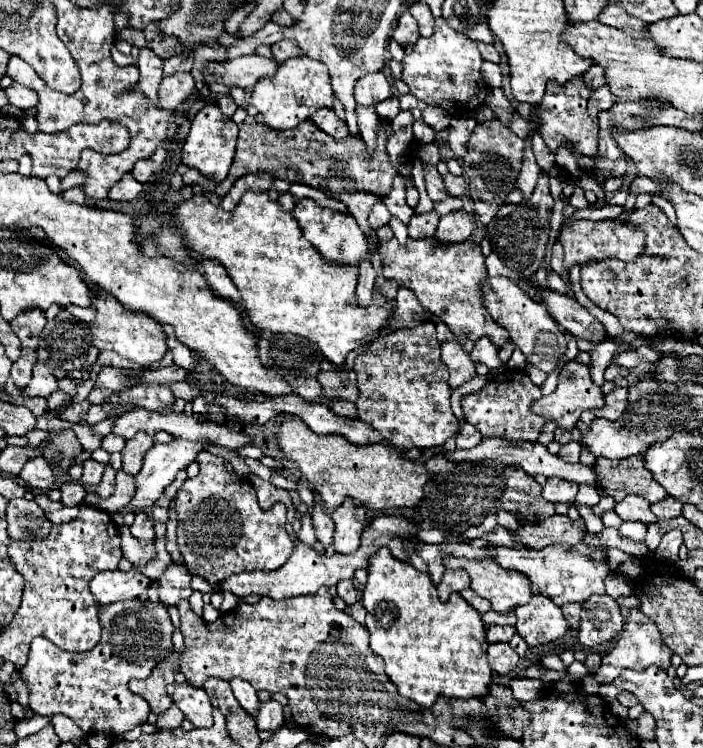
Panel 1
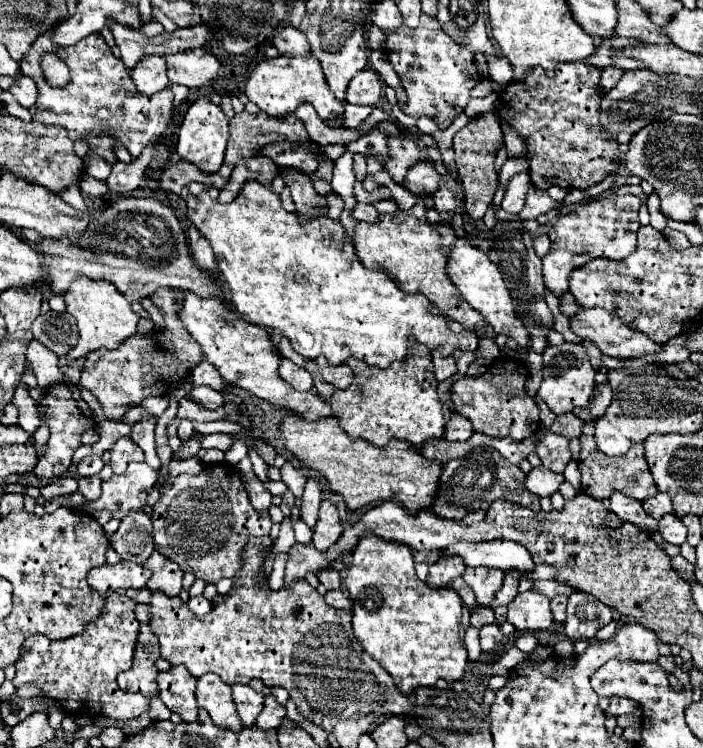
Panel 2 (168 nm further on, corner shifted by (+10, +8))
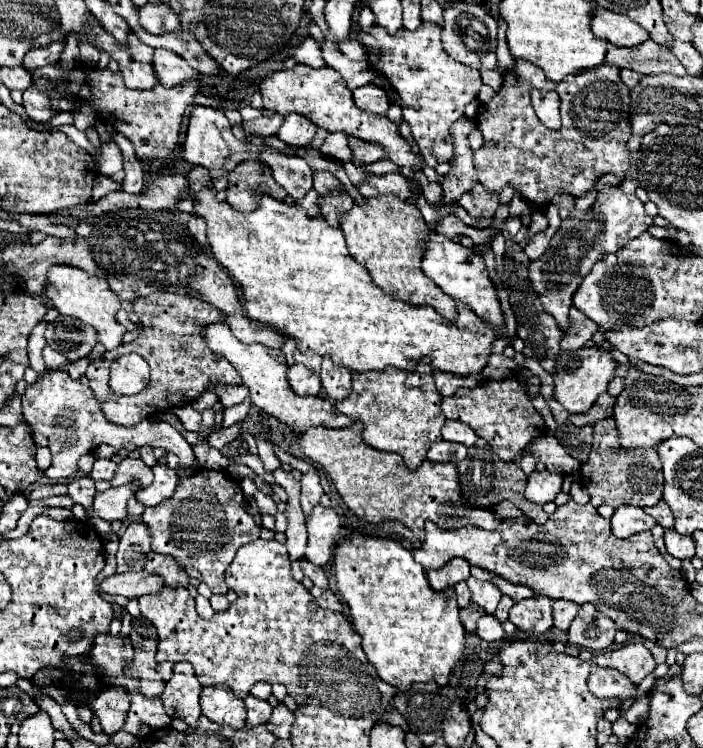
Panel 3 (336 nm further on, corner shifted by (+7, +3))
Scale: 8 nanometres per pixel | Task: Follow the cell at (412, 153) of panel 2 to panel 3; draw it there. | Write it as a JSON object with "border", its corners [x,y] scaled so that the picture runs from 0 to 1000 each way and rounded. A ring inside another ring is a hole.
{"border":[[[504,183],[495,186],[495,197],[501,199],[501,218],[506,223],[515,223],[515,221],[523,221],[523,218],[541,215],[546,210],[546,205],[543,205],[543,199],[538,194],[529,194],[529,191],[504,186]]]}

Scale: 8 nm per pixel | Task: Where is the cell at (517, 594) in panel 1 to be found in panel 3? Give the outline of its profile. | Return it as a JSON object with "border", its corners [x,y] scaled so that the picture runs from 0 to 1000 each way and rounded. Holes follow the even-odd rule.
{"border":[[[666,771],[663,779],[666,779],[669,793],[671,793],[669,803],[677,806],[683,814],[688,814],[688,820],[703,820],[703,814],[711,806],[711,798],[714,798],[714,793],[708,790],[708,785],[703,785],[694,777],[680,777],[674,771]]]}

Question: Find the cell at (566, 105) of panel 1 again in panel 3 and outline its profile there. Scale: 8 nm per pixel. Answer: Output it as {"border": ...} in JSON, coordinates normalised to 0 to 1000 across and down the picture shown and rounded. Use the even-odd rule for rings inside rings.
{"border":[[[734,79],[728,92],[717,98],[717,108],[711,122],[688,140],[683,140],[677,154],[677,167],[686,175],[688,197],[674,205],[674,223],[680,231],[680,245],[688,247],[694,258],[711,258],[720,247],[728,247],[743,266],[757,271],[762,279],[777,279],[782,266],[794,258],[811,258],[817,263],[831,261],[845,250],[851,234],[873,231],[888,234],[896,221],[893,202],[893,143],[896,143],[896,119],[882,106],[882,90],[851,87],[842,92],[822,95],[808,100],[802,108],[788,111],[777,106],[768,90]],[[762,116],[768,122],[791,122],[797,127],[797,148],[799,148],[799,172],[782,175],[762,156],[754,138],[754,119]]]}

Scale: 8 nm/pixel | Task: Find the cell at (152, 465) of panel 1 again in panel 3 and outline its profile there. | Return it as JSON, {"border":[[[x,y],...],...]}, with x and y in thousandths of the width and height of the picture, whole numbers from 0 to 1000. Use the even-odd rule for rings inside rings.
{"border":[[[182,646],[165,654],[154,654],[148,659],[137,659],[131,678],[122,683],[125,691],[142,691],[148,697],[176,697],[179,689],[179,670],[193,659],[196,646]]]}

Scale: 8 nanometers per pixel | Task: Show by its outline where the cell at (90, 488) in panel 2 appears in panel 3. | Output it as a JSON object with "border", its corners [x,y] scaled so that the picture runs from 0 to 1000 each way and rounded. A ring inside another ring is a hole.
{"border":[[[108,638],[100,643],[97,648],[97,662],[102,664],[105,672],[117,675],[119,680],[125,680],[131,675],[131,667],[137,662],[137,654],[134,654],[134,643],[131,638]]]}

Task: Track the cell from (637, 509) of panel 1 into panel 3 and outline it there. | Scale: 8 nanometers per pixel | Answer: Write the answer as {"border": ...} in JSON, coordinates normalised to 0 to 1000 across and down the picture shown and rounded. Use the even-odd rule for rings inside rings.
{"border":[[[882,675],[871,689],[868,699],[871,699],[871,713],[882,721],[927,707],[933,702],[933,697],[925,689],[919,689],[910,678],[899,678],[899,675]]]}

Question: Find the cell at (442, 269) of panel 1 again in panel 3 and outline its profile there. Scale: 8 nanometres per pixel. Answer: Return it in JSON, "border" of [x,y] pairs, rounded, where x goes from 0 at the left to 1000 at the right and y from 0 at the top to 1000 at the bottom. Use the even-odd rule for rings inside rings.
{"border":[[[523,263],[515,274],[506,274],[484,287],[484,306],[495,322],[498,341],[523,360],[529,376],[543,384],[546,392],[566,400],[583,402],[586,408],[612,408],[626,421],[646,426],[646,400],[632,394],[629,386],[609,373],[600,360],[600,320],[609,317],[609,301],[603,298],[597,282],[583,269],[569,269],[566,263]]]}

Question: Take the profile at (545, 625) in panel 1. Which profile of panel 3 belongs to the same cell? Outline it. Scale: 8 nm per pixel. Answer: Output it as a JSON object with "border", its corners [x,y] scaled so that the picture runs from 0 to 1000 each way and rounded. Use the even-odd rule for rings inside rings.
{"border":[[[754,798],[725,814],[723,828],[740,844],[777,846],[785,838],[785,803],[780,798]]]}

